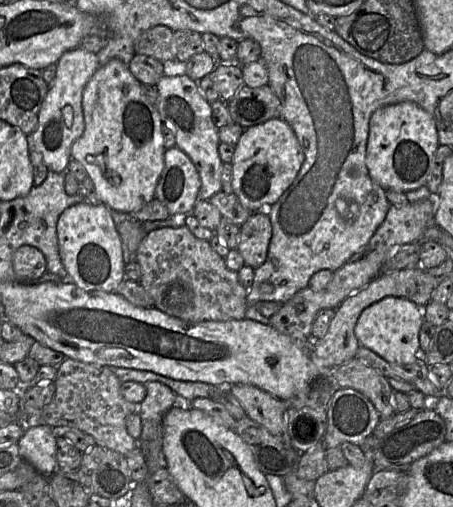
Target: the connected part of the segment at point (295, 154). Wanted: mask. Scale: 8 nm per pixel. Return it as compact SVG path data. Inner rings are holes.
M282 118L244 129L232 164L232 189L243 207L251 212L264 212L276 203L294 182L302 164L304 153L292 127Z

